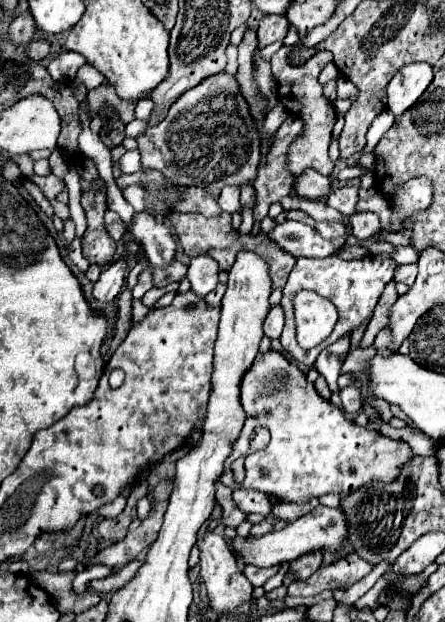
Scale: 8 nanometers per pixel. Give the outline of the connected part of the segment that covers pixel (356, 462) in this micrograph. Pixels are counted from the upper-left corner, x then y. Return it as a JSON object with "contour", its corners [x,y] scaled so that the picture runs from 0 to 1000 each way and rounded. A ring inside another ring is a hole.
{"contour":[[[622,564],[596,571],[582,568],[573,574],[564,596],[546,606],[542,648],[555,661],[555,680],[528,709],[528,725],[510,738],[515,751],[506,751],[497,770],[497,777],[519,786],[564,783],[631,805],[685,809],[699,799],[721,799],[730,793],[780,796],[843,770],[879,773],[897,764],[897,751],[928,735],[915,712],[879,709],[856,696],[789,680],[762,654],[717,638],[703,616],[685,609],[663,584],[654,587]],[[600,658],[609,664],[596,664]],[[582,683],[596,683],[609,693],[609,709],[591,725],[564,728],[560,703]],[[537,735],[551,738],[546,777],[533,777],[519,757],[524,741]]]}

